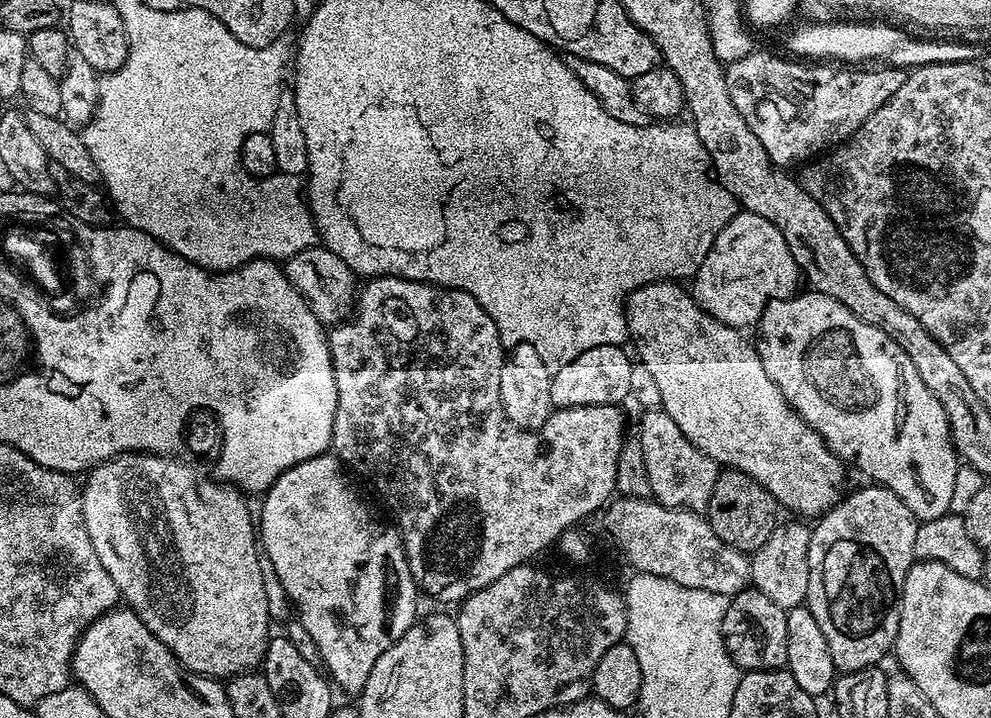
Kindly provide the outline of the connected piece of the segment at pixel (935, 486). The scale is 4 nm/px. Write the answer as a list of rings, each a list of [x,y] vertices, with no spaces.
[[[800,290],[797,291],[796,295],[786,297],[785,300],[772,301],[771,304],[764,307],[763,314],[760,315],[760,319],[754,325],[754,333],[756,332],[756,336],[754,335],[754,347],[762,358],[762,366],[766,370],[766,374],[770,374],[772,381],[780,388],[782,398],[786,398],[788,405],[824,439],[825,446],[839,460],[844,461],[845,465],[851,467],[853,464],[862,475],[869,476],[872,479],[869,481],[889,488],[894,494],[898,494],[898,498],[902,498],[902,502],[906,502],[906,506],[910,506],[910,510],[916,515],[917,521],[923,522],[933,520],[939,516],[949,515],[948,500],[952,500],[956,496],[956,464],[958,465],[958,457],[955,448],[951,445],[952,435],[948,429],[946,410],[940,409],[938,398],[934,398],[934,394],[930,394],[930,390],[925,389],[926,382],[916,379],[914,366],[909,364],[905,357],[906,350],[895,347],[892,341],[887,339],[884,333],[876,331],[874,326],[861,324],[857,316],[852,316],[850,310],[846,310],[842,306],[842,302],[834,302],[827,298],[807,300],[809,293],[805,292]]]

